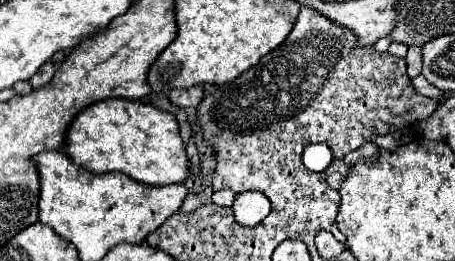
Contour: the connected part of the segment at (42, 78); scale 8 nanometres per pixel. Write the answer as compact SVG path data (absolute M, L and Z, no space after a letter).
M48 61L48 63L44 63L44 67L40 67L40 69L28 79L28 83L30 83L34 89L38 89L38 87L44 87L46 83L50 83L52 77L54 77L54 65Z

